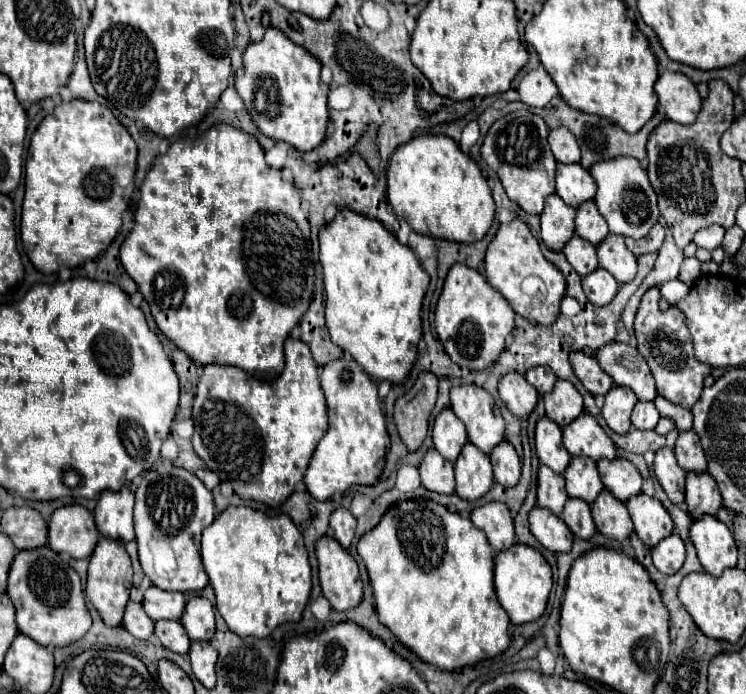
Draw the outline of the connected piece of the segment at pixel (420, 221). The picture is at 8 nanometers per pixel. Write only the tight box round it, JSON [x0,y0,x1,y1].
[386,134,494,242]

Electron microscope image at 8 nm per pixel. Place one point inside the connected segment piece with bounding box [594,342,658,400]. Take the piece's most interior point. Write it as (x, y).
(622, 361)

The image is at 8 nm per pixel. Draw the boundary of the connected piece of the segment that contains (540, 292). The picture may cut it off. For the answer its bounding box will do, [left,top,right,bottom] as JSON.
[484,216,566,324]

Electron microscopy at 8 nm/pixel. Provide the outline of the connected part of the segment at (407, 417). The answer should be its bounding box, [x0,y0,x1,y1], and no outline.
[394,372,438,450]

